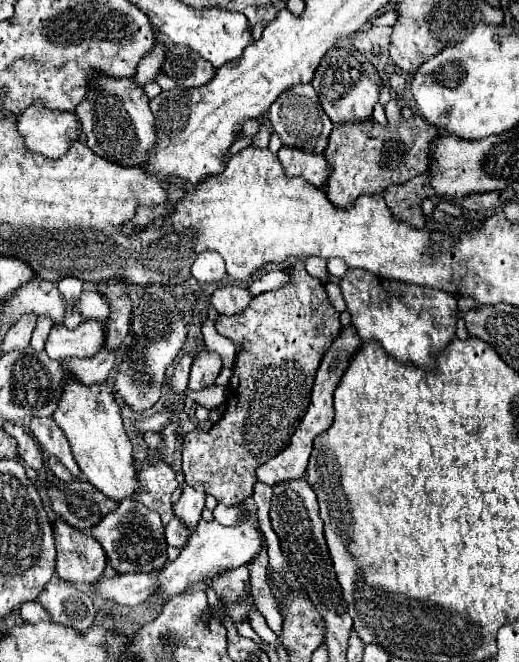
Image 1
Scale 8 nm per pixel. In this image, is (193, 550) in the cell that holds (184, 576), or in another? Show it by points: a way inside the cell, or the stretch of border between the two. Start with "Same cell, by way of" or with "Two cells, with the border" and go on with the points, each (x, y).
Same cell, by way of (192, 563)

